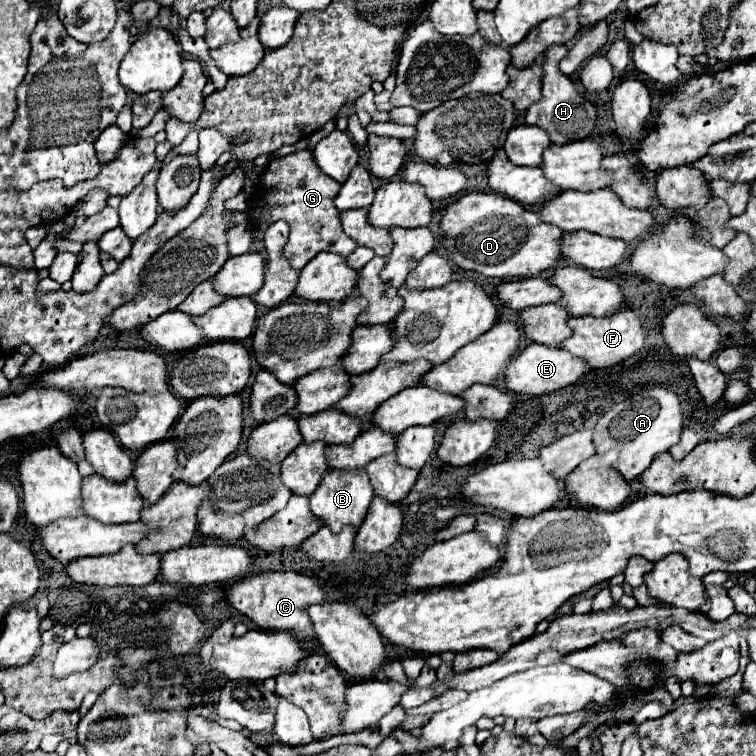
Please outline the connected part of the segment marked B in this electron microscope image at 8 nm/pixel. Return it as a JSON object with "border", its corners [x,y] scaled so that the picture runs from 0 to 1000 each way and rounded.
{"border":[[[439,619],[429,627],[423,643],[410,656],[410,675],[421,685],[426,685],[431,696],[437,696],[439,701],[450,701],[458,693],[476,696],[487,677],[492,659],[495,659],[495,646],[489,643],[489,635],[481,619],[468,619],[468,622],[442,622]]]}

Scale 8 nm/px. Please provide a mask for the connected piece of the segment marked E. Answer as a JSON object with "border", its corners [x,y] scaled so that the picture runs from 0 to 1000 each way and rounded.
{"border":[[[698,455],[690,466],[680,471],[669,489],[669,511],[677,519],[698,521],[698,524],[717,524],[717,521],[730,521],[735,516],[743,516],[759,505],[767,503],[778,489],[778,479],[770,474],[757,471],[751,463],[741,458],[720,458],[720,455]]]}

